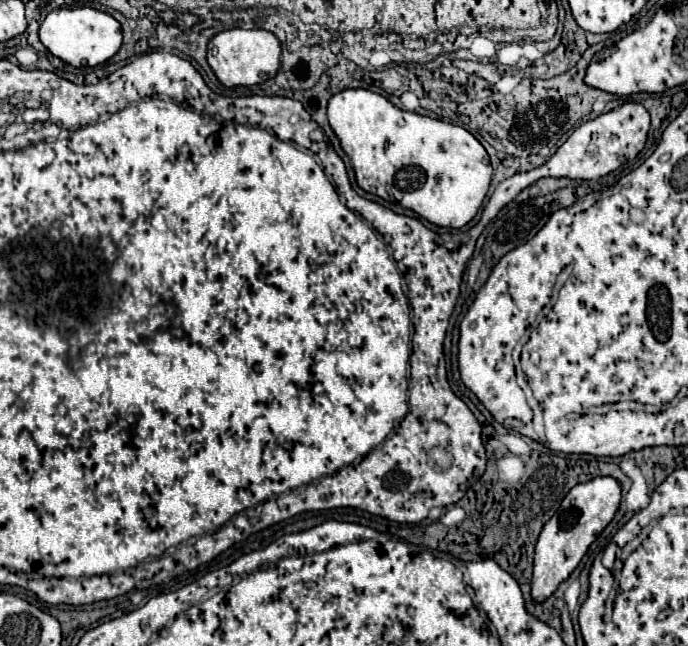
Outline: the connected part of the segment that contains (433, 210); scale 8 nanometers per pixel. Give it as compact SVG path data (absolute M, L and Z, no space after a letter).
M348 88L334 94L328 102L328 120L342 144L342 150L352 160L358 186L366 192L384 200L400 200L404 208L414 210L418 216L444 228L462 228L480 210L492 180L492 166L484 146L466 128L400 110L382 94L364 88Z

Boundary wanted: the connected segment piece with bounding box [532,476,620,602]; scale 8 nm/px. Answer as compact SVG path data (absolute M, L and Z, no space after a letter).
M612 476L592 478L584 484L576 484L562 500L556 514L544 524L536 554L534 554L534 576L532 576L532 596L542 602L548 598L560 582L564 582L570 572L580 564L588 546L596 540L596 536L608 526L614 518L620 504L620 482Z

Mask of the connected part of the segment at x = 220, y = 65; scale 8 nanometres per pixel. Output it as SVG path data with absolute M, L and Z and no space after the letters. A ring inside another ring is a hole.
M232 28L216 34L208 42L208 64L214 70L216 78L232 88L232 86L254 86L274 78L280 70L280 40L268 30L242 30Z

